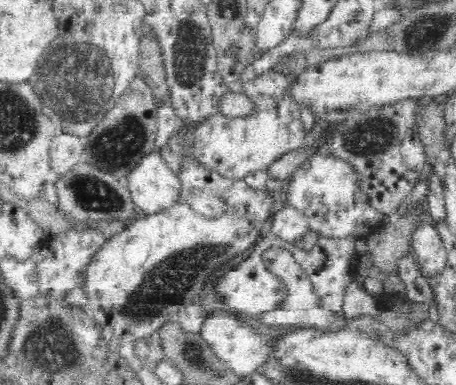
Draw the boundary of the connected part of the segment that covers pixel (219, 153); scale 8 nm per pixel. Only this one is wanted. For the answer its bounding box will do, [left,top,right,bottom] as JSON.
[187,71,307,179]

